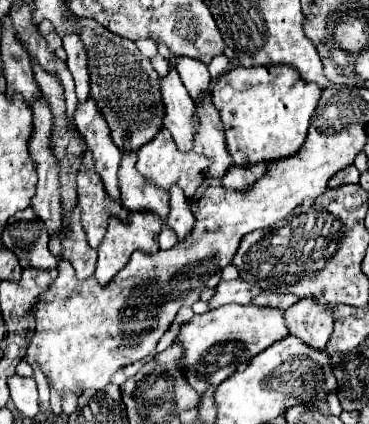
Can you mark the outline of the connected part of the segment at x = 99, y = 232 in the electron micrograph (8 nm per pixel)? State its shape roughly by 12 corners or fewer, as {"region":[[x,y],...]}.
{"region":[[89,151],[81,155],[77,205],[97,249],[123,205],[107,197]]}

